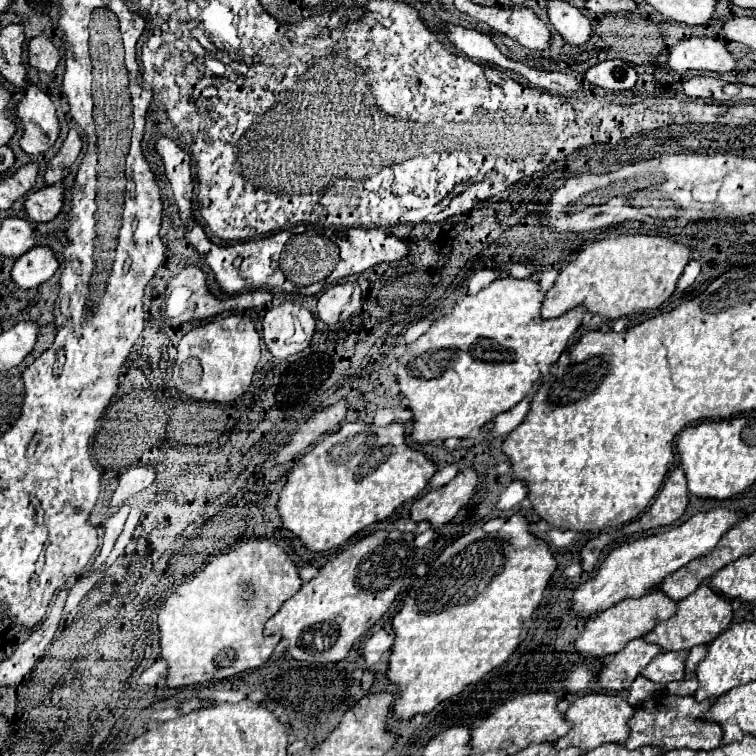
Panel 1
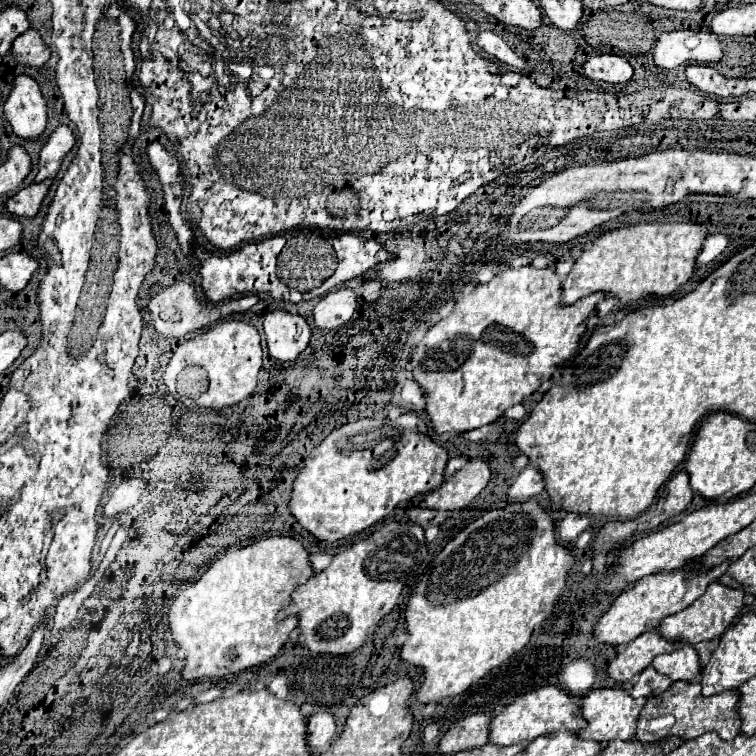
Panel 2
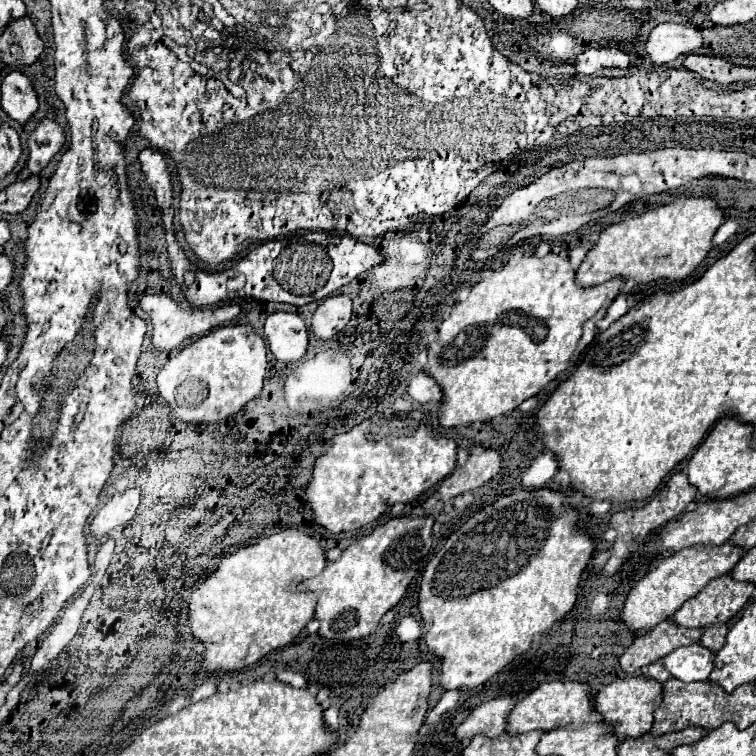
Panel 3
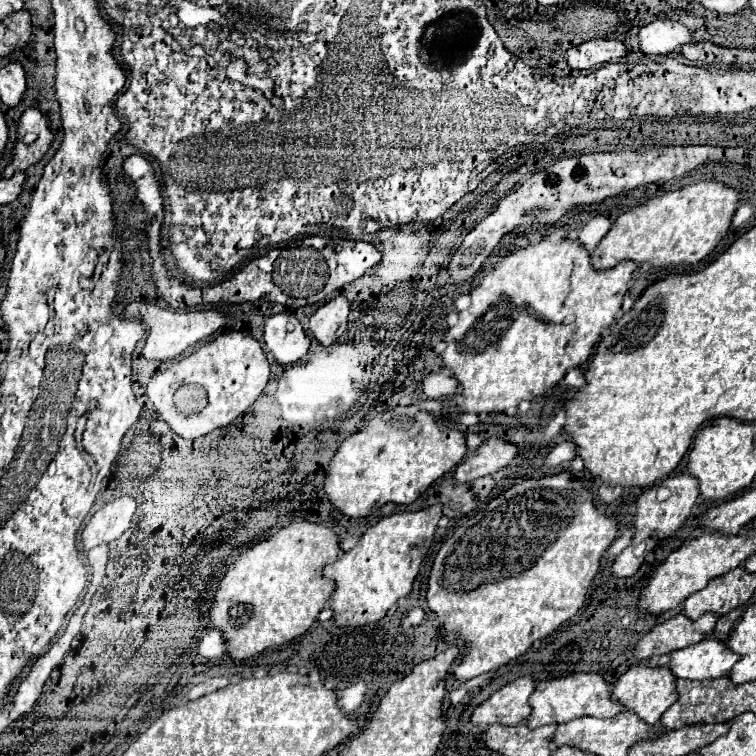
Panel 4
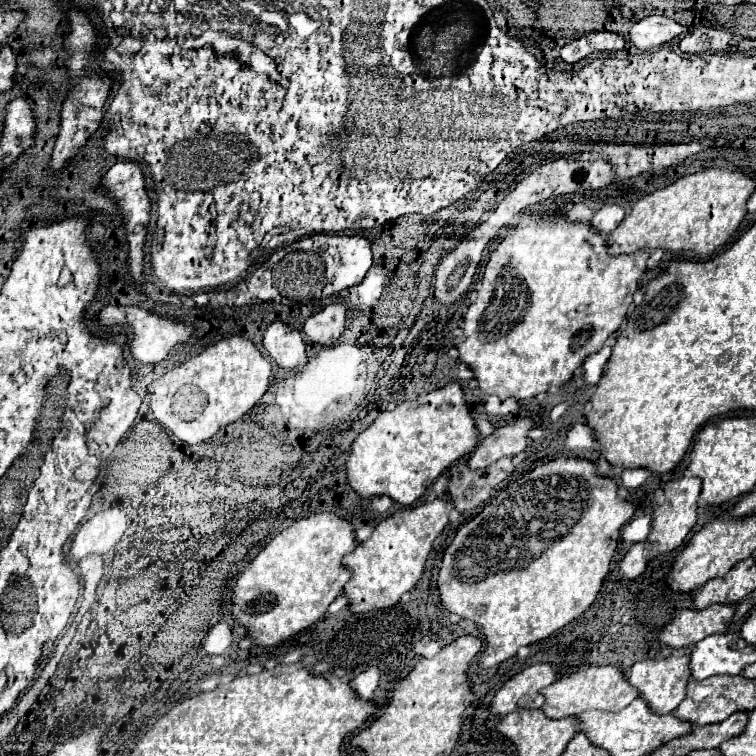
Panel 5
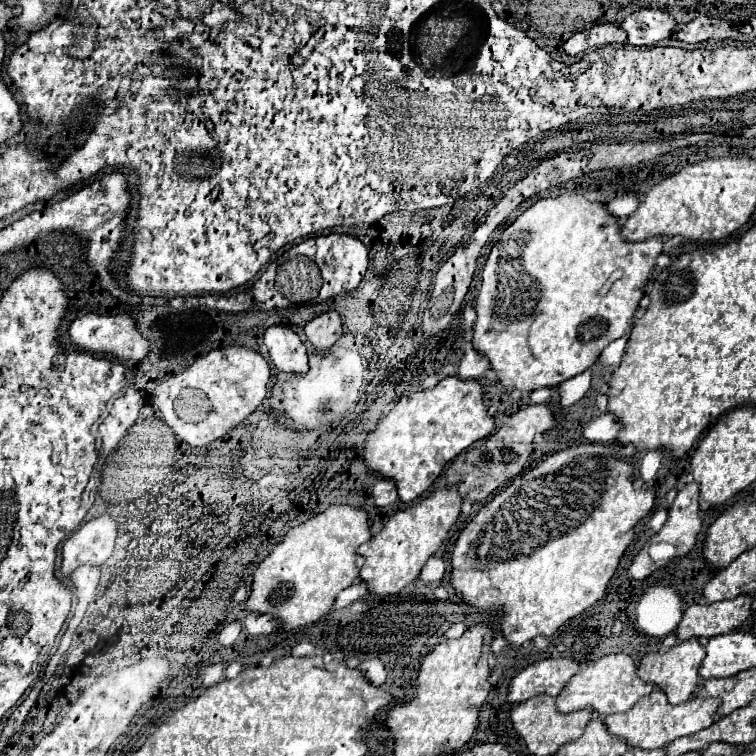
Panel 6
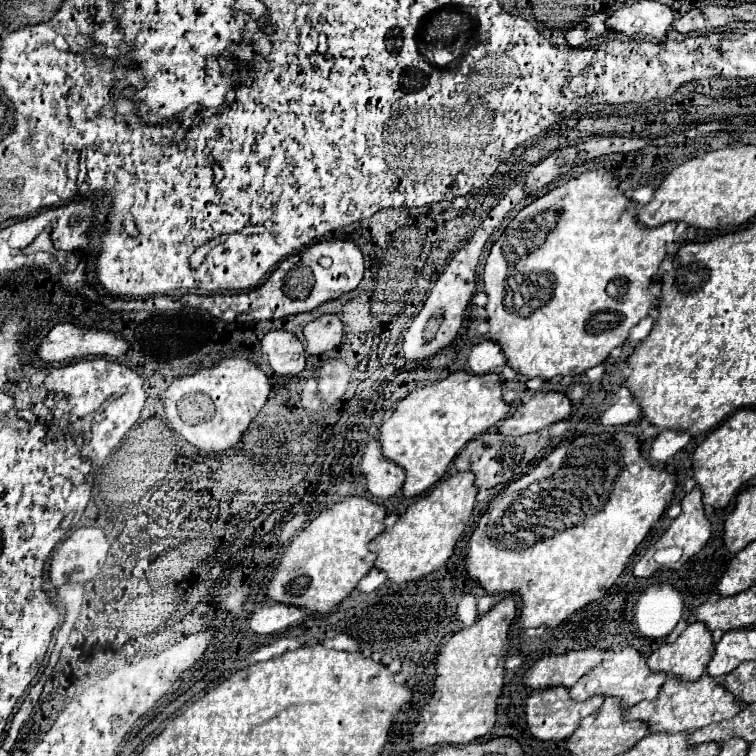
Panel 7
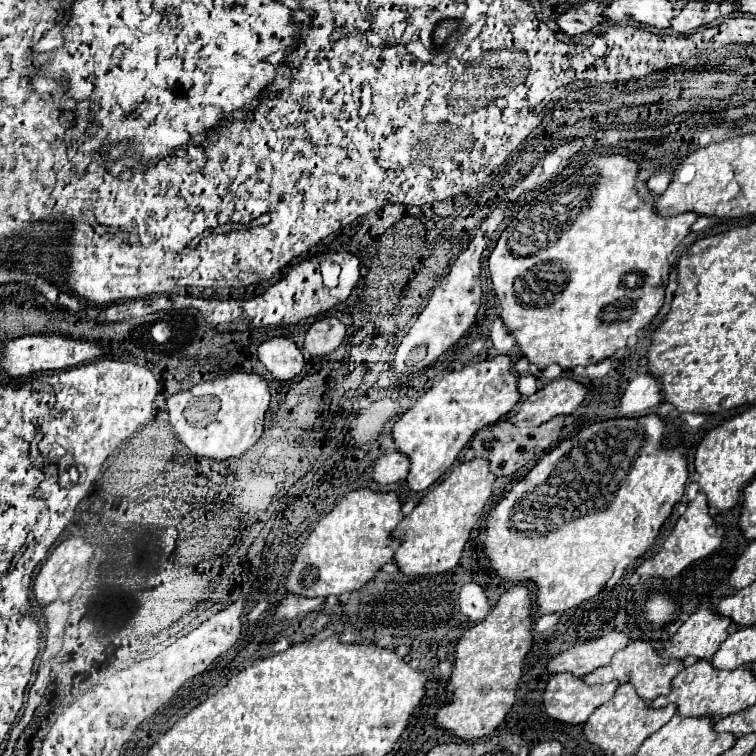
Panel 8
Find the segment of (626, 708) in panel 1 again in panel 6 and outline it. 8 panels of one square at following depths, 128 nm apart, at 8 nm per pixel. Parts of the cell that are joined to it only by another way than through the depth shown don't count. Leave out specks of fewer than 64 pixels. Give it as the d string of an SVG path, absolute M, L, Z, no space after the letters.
M694 636L690 640L684 640L684 642L678 642L676 646L672 646L670 650L666 652L650 652L642 658L642 662L638 664L638 676L644 680L644 682L652 682L652 684L658 684L666 694L668 694L668 700L670 704L680 704L684 700L688 700L694 692L696 692L696 686L700 682L700 676L698 676L698 670L700 670L700 664L706 656L706 650L704 646L700 644L700 640Z

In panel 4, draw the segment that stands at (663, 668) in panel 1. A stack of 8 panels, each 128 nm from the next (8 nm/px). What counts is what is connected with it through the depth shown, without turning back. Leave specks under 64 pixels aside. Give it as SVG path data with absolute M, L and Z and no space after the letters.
M704 638L704 642L674 652L670 666L676 678L710 680L724 674L728 676L736 660L740 660L740 656L732 652L724 640Z

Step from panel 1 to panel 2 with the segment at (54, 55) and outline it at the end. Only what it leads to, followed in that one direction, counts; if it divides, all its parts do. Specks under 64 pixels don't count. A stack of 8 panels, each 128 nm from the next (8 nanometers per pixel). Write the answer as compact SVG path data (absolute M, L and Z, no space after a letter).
M28 28L12 42L10 54L16 58L18 64L24 64L24 66L42 66L50 58L48 46L42 42L38 30L34 28Z

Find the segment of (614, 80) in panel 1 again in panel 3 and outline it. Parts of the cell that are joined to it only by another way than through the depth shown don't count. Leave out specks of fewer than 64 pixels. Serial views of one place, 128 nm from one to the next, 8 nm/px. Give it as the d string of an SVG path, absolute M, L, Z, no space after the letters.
M606 46L606 48L588 48L580 52L574 62L576 72L582 72L582 74L598 74L602 68L608 68L608 66L628 68L630 56L618 48Z

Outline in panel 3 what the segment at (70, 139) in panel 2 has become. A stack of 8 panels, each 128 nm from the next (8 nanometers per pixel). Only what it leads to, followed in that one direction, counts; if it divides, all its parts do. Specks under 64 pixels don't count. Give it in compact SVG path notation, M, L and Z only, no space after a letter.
M42 120L26 142L28 160L24 168L18 172L18 180L28 178L30 174L38 174L62 148L62 144L64 144L64 128L54 120Z

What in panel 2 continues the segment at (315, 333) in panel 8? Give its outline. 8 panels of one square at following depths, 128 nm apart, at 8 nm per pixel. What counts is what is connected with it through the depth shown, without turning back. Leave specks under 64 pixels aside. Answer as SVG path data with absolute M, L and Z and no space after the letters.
M332 290L320 298L314 308L314 324L320 330L332 330L346 324L356 308L356 294L352 290Z

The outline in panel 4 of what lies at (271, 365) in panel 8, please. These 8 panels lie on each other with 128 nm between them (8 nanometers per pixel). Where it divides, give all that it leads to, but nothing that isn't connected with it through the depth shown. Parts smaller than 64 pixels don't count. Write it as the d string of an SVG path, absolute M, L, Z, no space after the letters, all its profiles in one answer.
M276 314L266 320L264 326L266 350L280 364L292 364L306 356L310 340L302 324L290 314Z

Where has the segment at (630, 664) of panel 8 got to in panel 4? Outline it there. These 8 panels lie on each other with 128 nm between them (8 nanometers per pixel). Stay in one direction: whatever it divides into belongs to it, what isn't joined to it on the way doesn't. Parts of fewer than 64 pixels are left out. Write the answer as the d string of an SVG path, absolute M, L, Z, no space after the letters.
M582 672L582 674L572 674L572 676L562 676L562 678L550 680L542 690L532 692L530 704L532 704L532 714L528 716L530 728L552 724L552 722L562 724L576 716L610 718L624 710L622 704L612 700L612 688L606 684L606 680L594 672Z

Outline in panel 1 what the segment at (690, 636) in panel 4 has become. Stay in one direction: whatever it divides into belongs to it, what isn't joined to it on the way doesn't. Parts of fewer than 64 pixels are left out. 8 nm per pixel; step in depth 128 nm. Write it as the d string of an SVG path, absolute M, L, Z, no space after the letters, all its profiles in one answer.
M644 638L632 640L624 650L614 654L614 658L604 666L600 674L600 684L606 690L628 690L636 676L648 666L652 658L662 652L658 644L650 644Z

